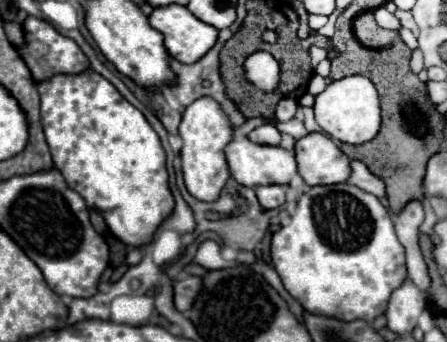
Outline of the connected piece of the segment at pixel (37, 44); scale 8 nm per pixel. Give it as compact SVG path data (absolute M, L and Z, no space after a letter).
M28 16L26 22L24 22L24 40L26 40L24 46L18 52L24 58L24 62L28 64L36 82L48 80L52 74L80 74L86 68L90 68L90 62L84 56L84 52L78 48L78 44L74 40L62 36L60 32L56 32L44 20Z

